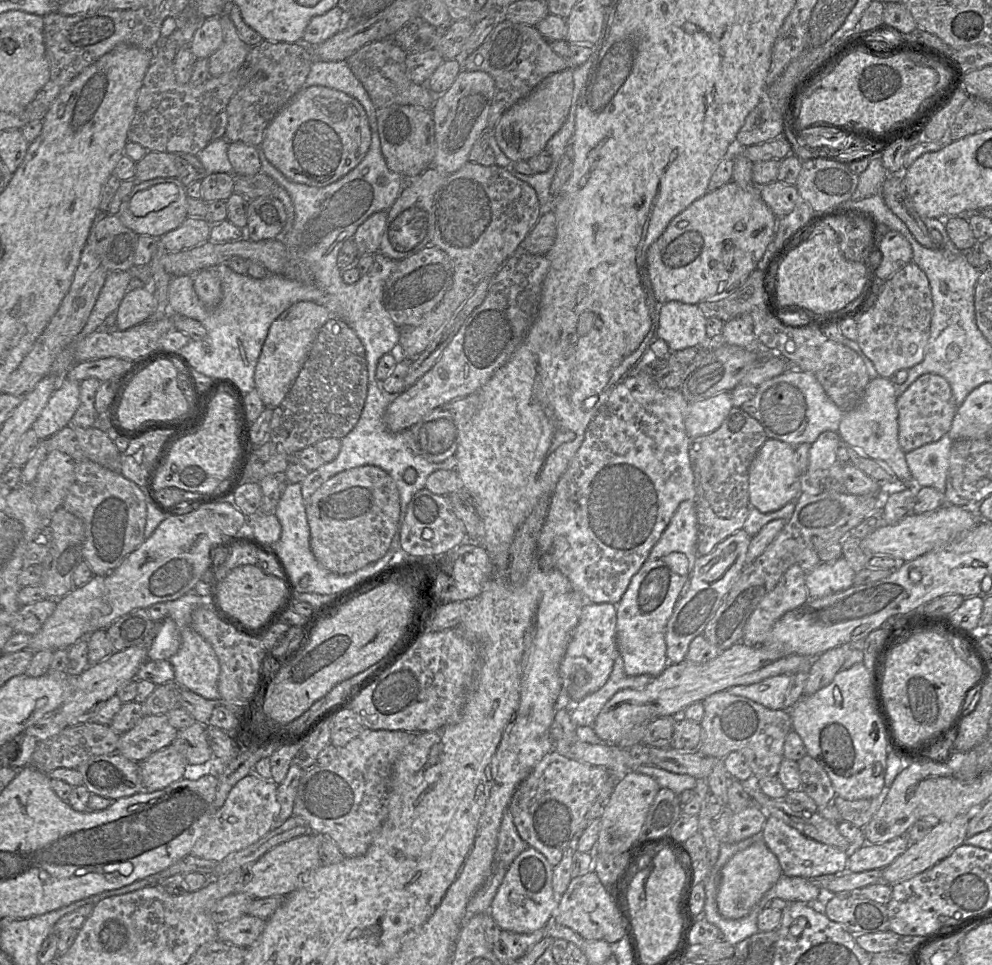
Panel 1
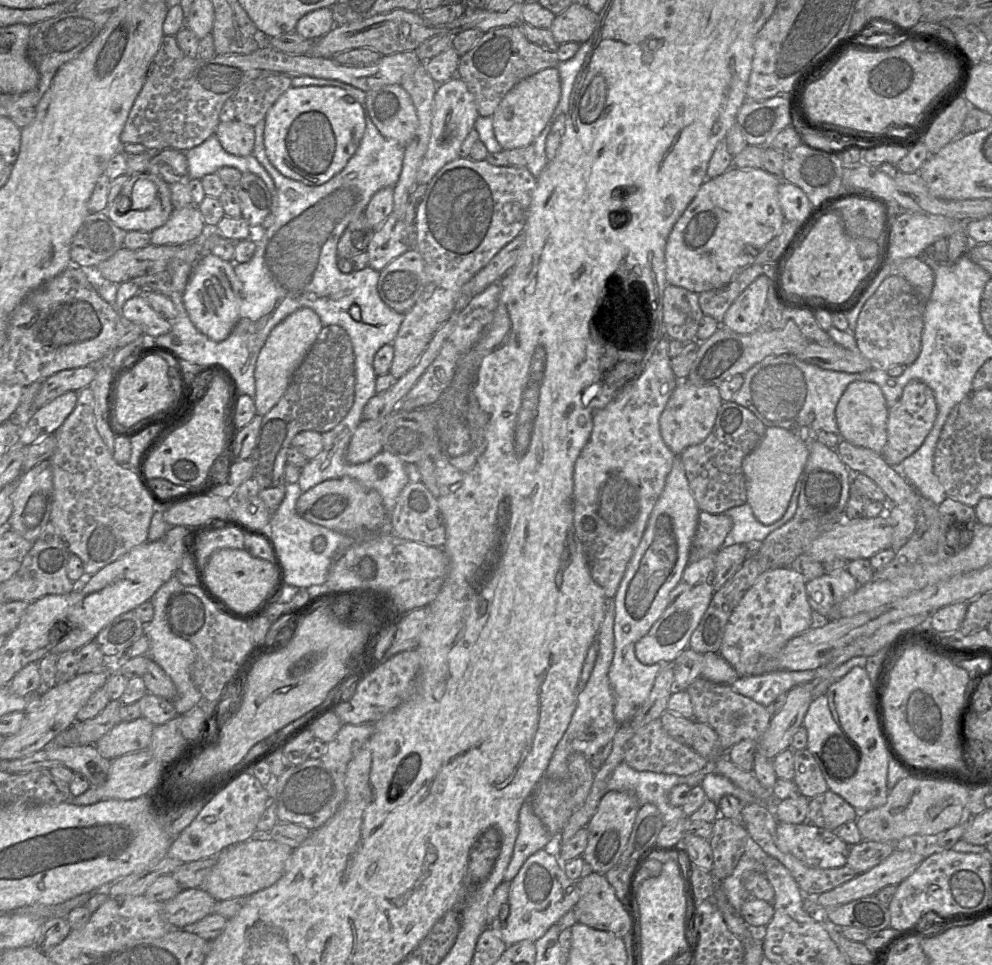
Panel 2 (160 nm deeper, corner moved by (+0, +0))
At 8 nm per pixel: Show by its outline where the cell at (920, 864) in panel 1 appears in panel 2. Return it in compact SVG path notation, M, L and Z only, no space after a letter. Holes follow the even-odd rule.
M894 850L890 856L867 872L817 896L824 908L834 908L851 901L875 895L888 885L898 885L908 878L923 861L920 854Z

